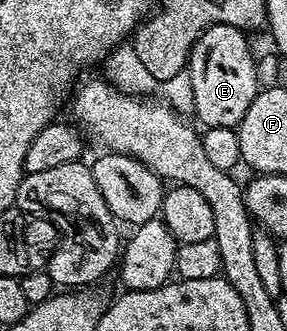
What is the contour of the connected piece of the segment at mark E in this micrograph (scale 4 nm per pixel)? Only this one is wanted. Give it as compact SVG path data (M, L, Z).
M214 23L198 36L188 55L186 70L194 89L192 109L204 127L239 127L242 117L246 117L246 109L250 109L250 101L254 101L258 90L258 59L252 56L248 38L234 25Z

